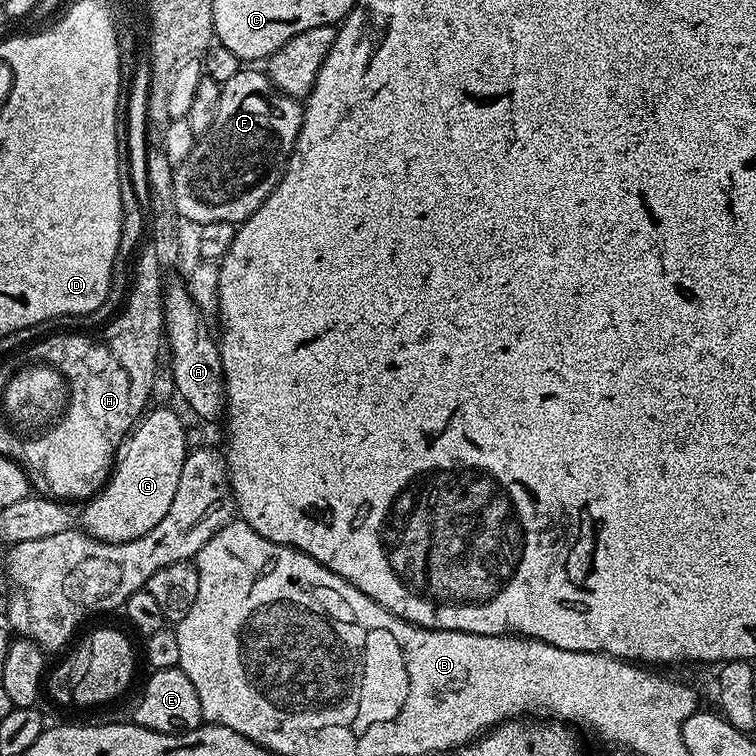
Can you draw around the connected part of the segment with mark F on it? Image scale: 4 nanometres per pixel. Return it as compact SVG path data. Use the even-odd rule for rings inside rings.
M236 72L223 81L218 102L218 114L207 134L199 137L190 154L173 171L173 196L176 215L200 224L230 223L239 226L251 218L254 210L266 202L266 198L284 177L284 167L292 151L304 121L301 101L279 92L267 75L260 72Z

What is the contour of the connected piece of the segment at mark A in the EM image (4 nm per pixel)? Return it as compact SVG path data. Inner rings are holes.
M172 284L163 289L164 330L166 347L172 352L174 386L176 396L188 403L188 408L204 420L216 420L225 415L224 371L220 357L219 343L208 333L204 325L204 316L198 305L192 301L188 288L184 284Z

